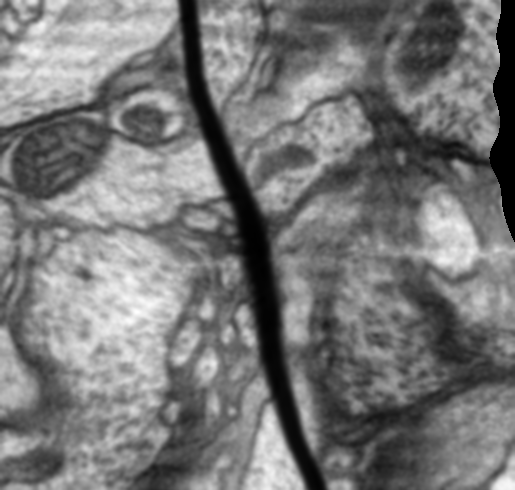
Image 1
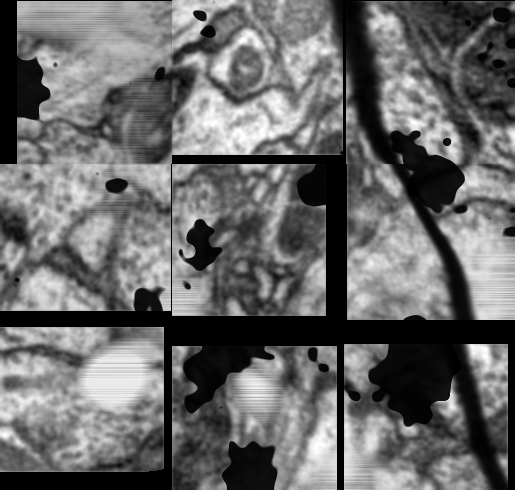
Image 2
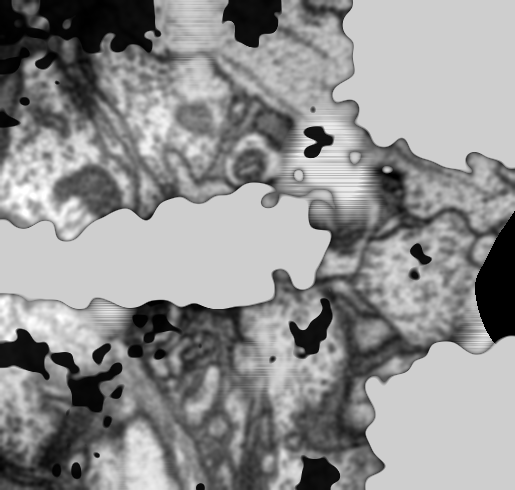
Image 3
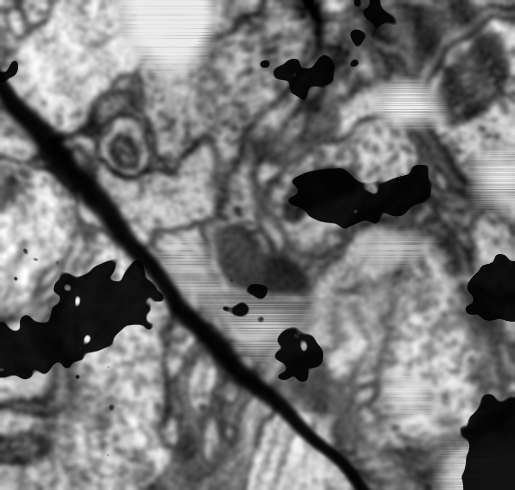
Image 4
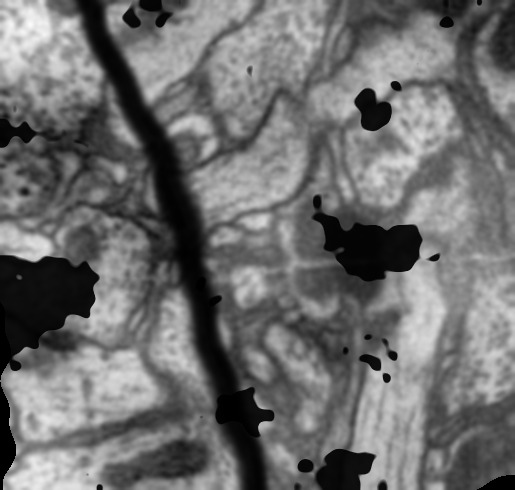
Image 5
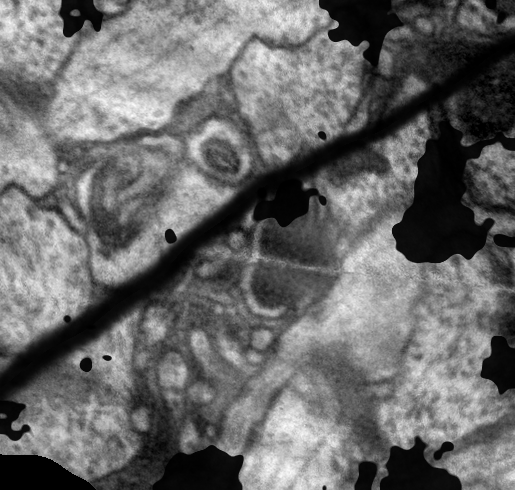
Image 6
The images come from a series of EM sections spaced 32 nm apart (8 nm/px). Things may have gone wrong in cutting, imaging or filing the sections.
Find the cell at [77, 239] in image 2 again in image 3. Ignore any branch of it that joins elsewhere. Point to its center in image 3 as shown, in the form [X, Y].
[369, 332]

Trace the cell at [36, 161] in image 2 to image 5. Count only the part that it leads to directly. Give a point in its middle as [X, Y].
[27, 247]

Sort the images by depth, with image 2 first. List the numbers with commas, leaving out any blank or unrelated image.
2, 3, 6, 4, 1, 5

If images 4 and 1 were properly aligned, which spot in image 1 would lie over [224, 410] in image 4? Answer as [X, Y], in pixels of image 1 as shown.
[225, 391]

